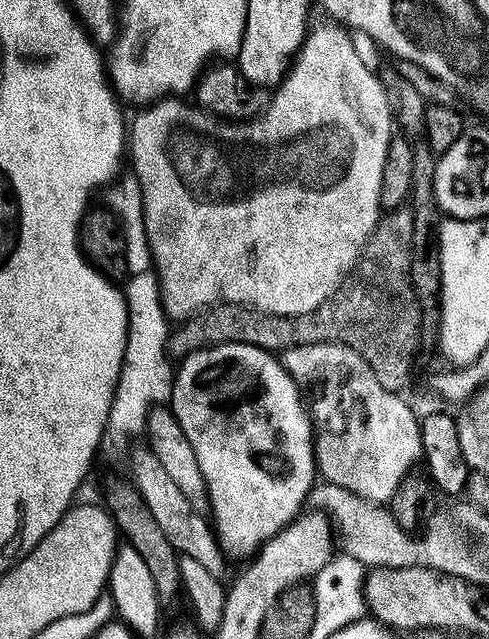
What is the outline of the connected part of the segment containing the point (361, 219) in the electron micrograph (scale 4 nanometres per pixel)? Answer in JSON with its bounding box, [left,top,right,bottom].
[127,23,395,323]

